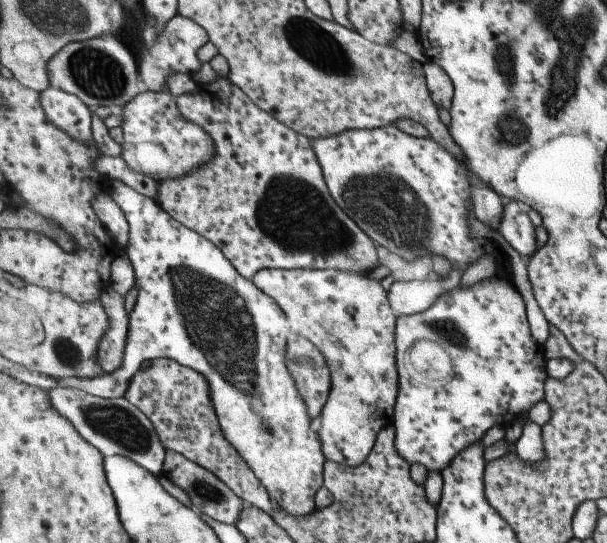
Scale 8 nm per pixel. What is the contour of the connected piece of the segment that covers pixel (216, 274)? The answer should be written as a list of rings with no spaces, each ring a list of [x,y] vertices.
[[[112,180],[110,195],[126,213],[130,225],[130,245],[124,252],[134,266],[137,285],[141,287],[137,302],[129,313],[129,336],[124,351],[124,365],[114,373],[106,370],[92,379],[69,377],[59,385],[84,390],[106,399],[124,398],[131,379],[148,361],[172,359],[196,369],[210,381],[213,405],[221,427],[230,443],[249,462],[250,469],[270,490],[282,511],[292,517],[306,517],[317,509],[318,490],[324,486],[325,465],[329,458],[322,449],[320,431],[312,429],[309,405],[302,397],[287,361],[289,335],[295,332],[285,309],[244,277],[226,254],[213,241],[188,229],[172,217],[159,201],[138,193],[127,183]]]

